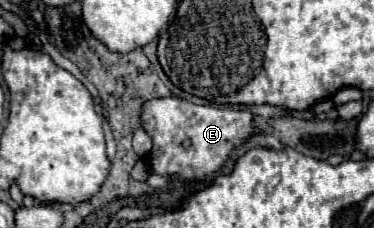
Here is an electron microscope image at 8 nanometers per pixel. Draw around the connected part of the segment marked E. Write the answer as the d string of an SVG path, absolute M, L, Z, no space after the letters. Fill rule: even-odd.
M176 97L150 99L142 105L140 121L154 143L148 153L150 169L164 177L174 175L178 181L196 181L218 173L232 157L234 149L260 133L250 111L230 106L196 105ZM184 139L190 139L190 147L184 147Z

